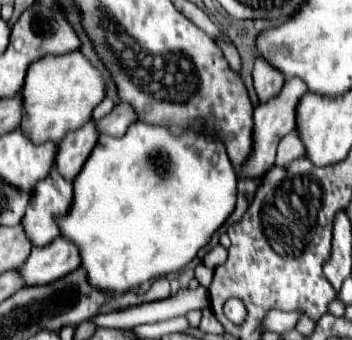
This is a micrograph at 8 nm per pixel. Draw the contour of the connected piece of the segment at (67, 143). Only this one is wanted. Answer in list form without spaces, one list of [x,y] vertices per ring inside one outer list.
[[[89,121],[85,127],[67,133],[67,137],[57,145],[57,155],[55,155],[55,169],[67,179],[73,181],[73,177],[81,171],[85,159],[89,157],[91,149],[97,143],[97,129],[93,121]]]

